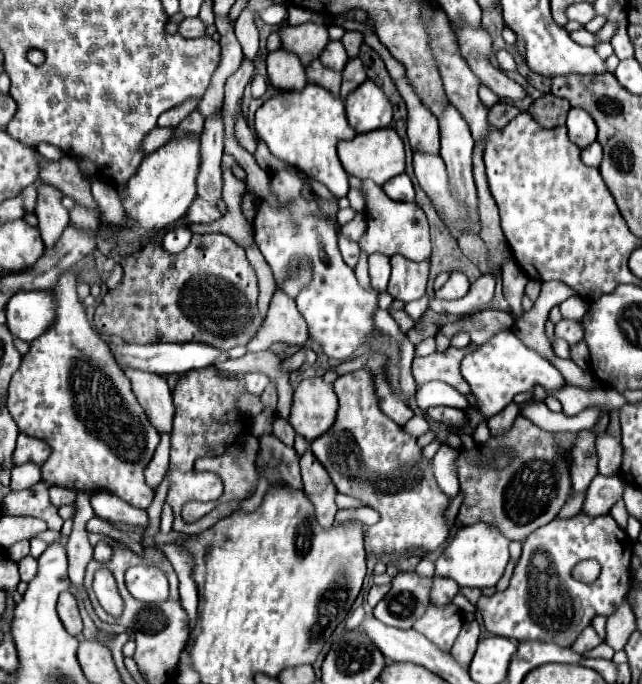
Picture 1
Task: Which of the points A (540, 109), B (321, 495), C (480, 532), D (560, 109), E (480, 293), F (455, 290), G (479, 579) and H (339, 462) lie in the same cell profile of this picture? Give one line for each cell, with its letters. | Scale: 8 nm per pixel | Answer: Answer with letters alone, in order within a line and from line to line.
A D
B
C G
E
F
H

